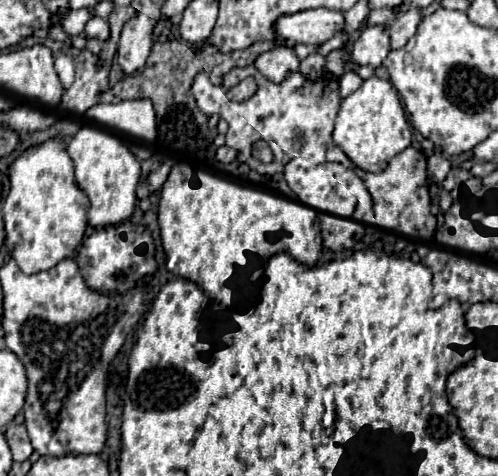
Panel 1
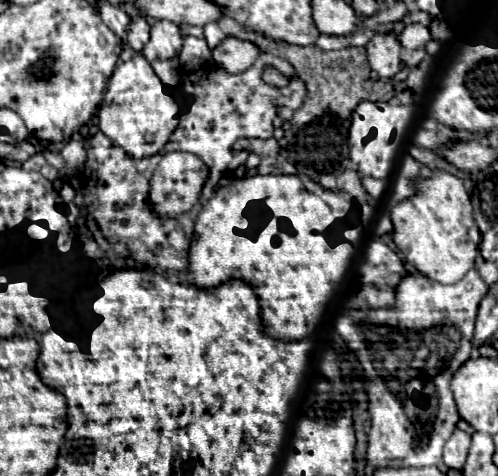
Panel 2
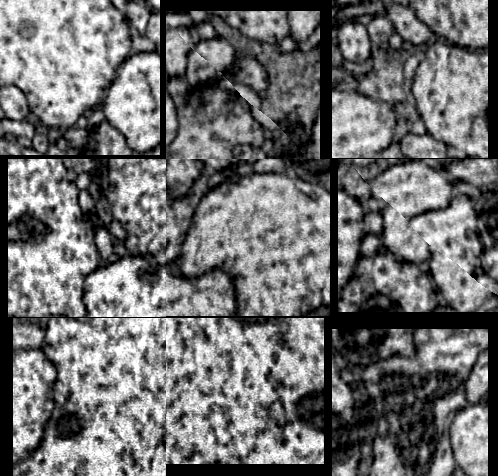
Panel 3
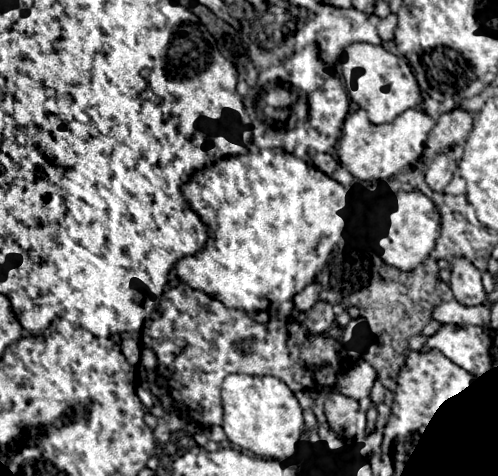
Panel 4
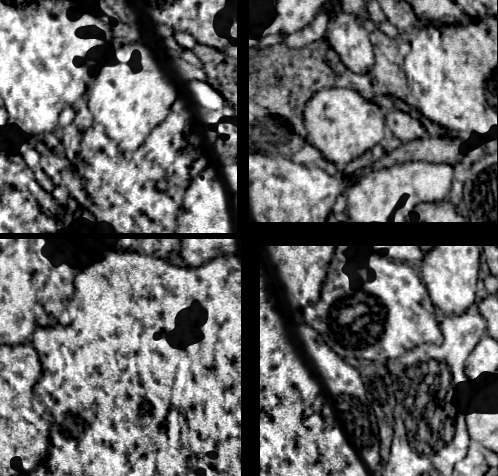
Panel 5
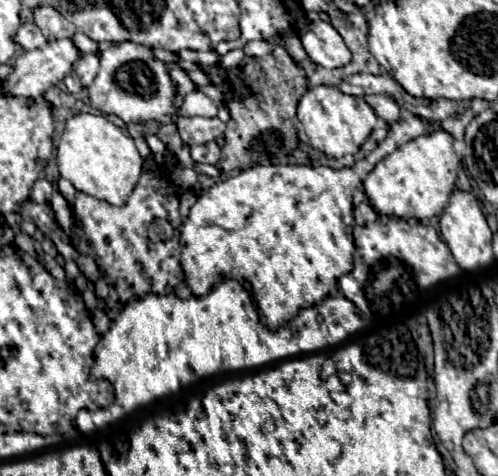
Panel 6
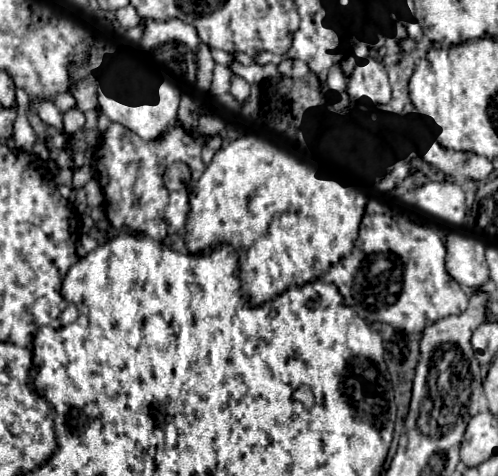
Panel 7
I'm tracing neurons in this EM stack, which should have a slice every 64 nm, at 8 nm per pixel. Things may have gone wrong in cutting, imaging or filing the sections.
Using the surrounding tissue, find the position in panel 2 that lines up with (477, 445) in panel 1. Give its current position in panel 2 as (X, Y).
(37, 471)

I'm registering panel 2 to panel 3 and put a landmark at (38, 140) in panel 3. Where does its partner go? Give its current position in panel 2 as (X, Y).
(34, 161)

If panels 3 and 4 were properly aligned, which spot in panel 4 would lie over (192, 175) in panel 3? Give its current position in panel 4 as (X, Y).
(247, 334)

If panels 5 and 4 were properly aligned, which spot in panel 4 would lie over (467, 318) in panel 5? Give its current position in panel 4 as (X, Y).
(346, 29)

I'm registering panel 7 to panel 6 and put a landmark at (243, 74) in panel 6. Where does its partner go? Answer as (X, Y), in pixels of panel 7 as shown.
(275, 91)

